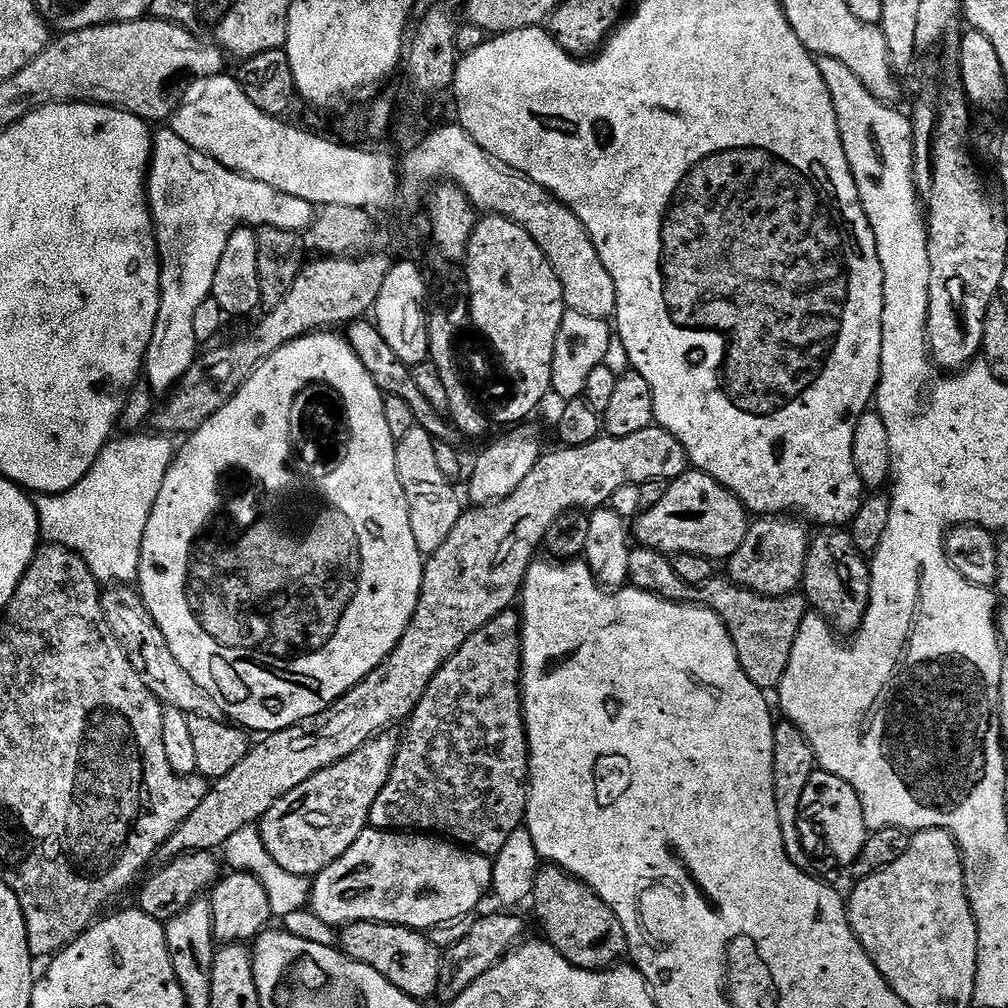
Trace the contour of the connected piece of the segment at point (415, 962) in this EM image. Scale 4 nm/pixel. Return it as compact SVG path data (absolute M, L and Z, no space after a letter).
M354 922L343 925L339 932L338 947L345 956L378 970L386 982L398 986L407 996L427 1002L437 995L446 960L441 948L423 931L382 922Z

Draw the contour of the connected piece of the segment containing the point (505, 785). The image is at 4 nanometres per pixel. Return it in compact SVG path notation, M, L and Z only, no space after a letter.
M509 610L498 614L482 630L470 634L466 642L462 642L460 649L434 674L426 694L422 694L422 702L412 711L407 721L408 729L402 732L400 749L396 751L394 766L390 770L390 778L386 786L382 786L382 794L374 798L374 806L370 810L369 825L380 829L381 832L407 832L409 834L435 834L449 842L455 842L473 852L489 858L496 857L502 850L510 834L522 827L528 814L528 735L524 729L524 706L520 695L520 626L519 615Z

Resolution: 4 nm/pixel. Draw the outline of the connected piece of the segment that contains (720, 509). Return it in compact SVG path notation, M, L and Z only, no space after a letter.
M689 470L668 484L666 494L662 494L662 502L643 509L634 521L634 540L641 548L649 548L655 552L663 552L671 558L678 554L698 554L710 558L713 562L727 562L742 546L748 533L750 513L744 503L726 486L722 486L710 474Z

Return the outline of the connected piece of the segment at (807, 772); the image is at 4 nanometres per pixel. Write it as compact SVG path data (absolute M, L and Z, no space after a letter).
M787 722L777 723L774 730L774 798L778 806L778 826L782 830L786 854L794 862L794 866L803 869L807 869L809 865L808 852L804 849L803 838L800 837L800 812L802 816L804 791L817 768L816 755L802 730Z

